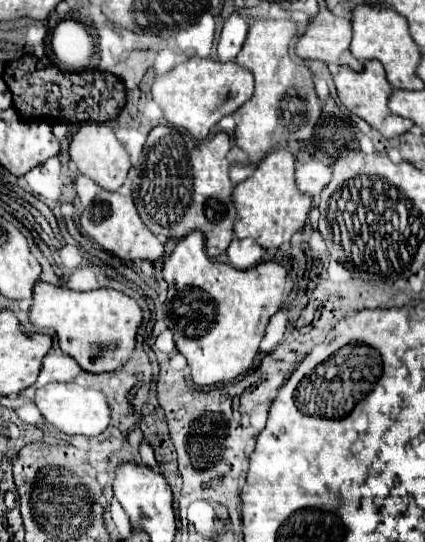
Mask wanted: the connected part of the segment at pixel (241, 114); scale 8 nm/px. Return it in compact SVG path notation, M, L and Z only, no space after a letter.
M256 19L236 57L238 65L248 67L256 79L254 95L234 113L236 145L250 153L252 163L258 163L268 149L280 147L288 139L310 139L322 113L310 69L296 63L288 53L292 37L296 37L296 23L292 19Z

